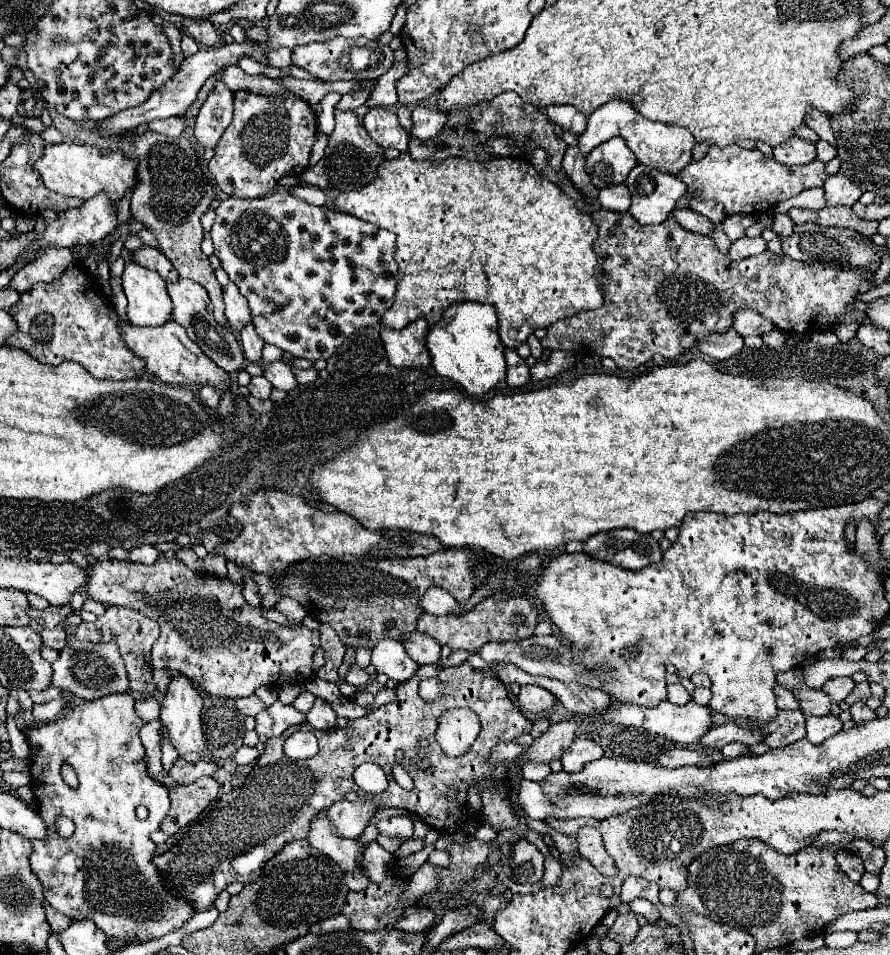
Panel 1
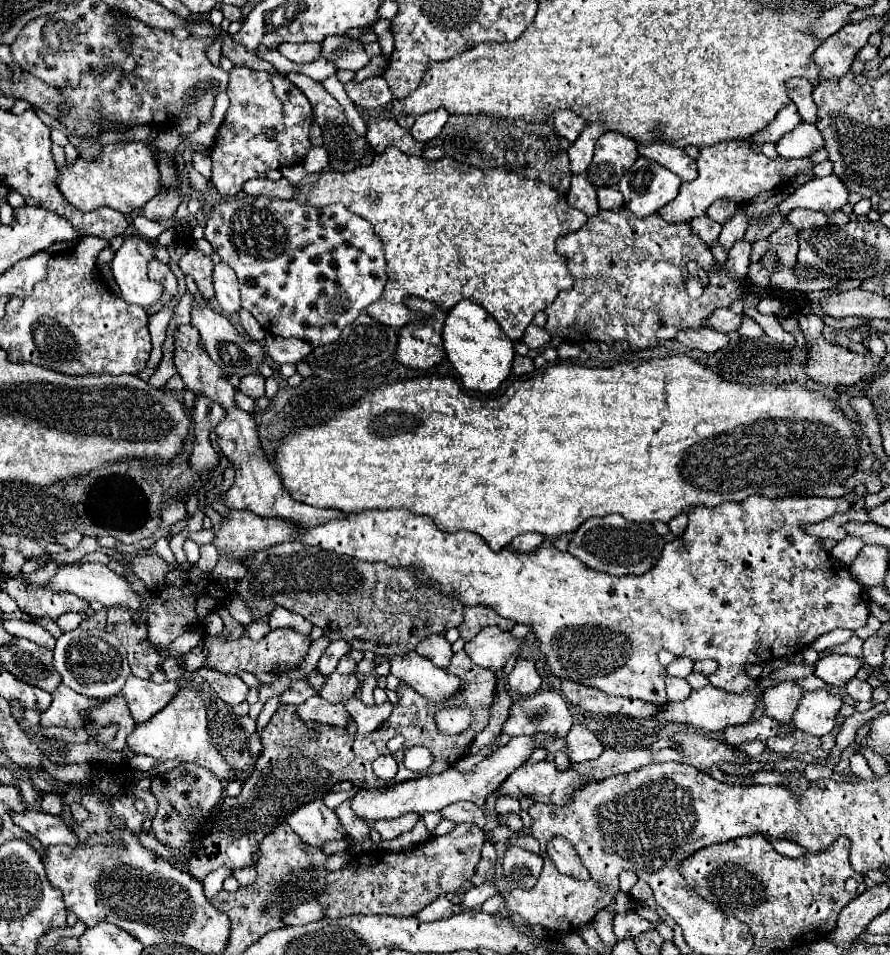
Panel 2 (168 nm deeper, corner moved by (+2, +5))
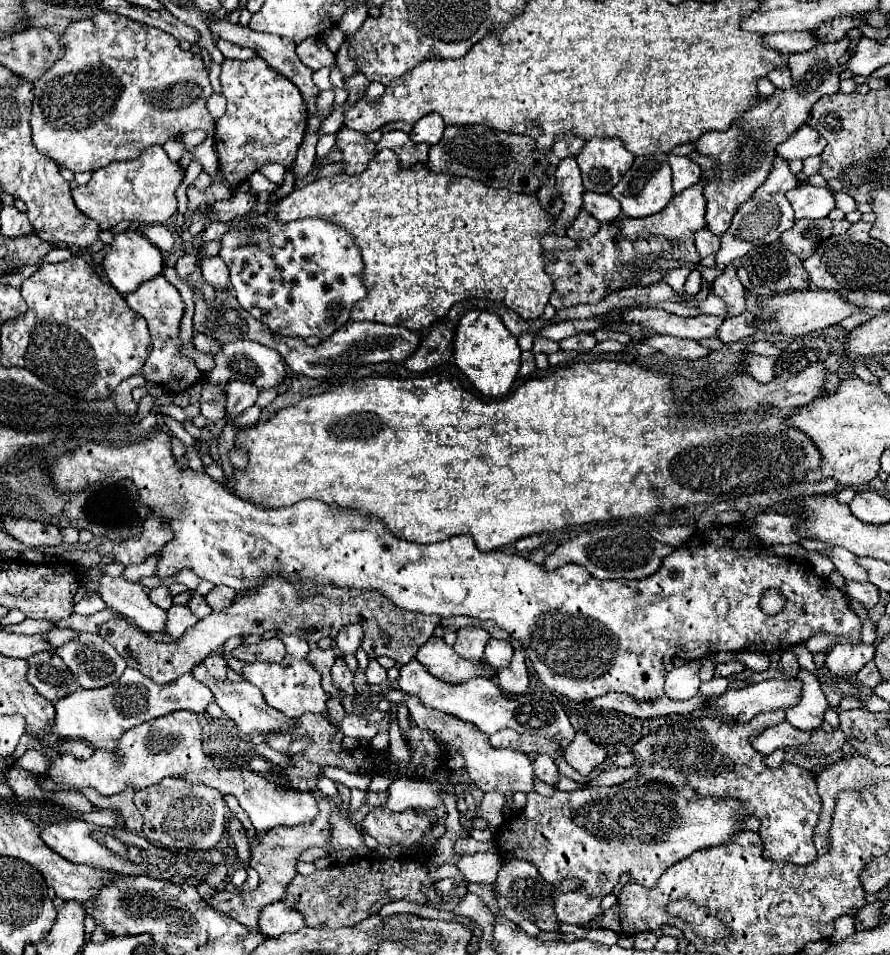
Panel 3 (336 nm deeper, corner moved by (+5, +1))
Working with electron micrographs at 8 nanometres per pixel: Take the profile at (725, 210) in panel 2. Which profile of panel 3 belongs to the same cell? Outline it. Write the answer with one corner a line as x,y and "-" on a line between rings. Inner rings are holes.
844,37
836,43
818,43
810,51
790,55
788,69
792,75
792,89
776,89
770,97
758,95
754,105
738,115
728,131
706,131
700,139
692,141
696,153
708,155
714,161
714,171
704,185
706,221
714,235
720,237
730,227
738,207
764,183
776,159
776,147
806,123
812,105
822,95
838,91
842,71
840,59
848,51
848,43
850,41

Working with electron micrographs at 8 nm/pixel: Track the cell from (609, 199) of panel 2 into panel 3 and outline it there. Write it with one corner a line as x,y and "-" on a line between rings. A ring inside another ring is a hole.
592,191
584,193
582,207
600,223
610,223
610,221
618,219
622,213
620,203
616,203
616,199
612,195
600,195
600,193
592,193

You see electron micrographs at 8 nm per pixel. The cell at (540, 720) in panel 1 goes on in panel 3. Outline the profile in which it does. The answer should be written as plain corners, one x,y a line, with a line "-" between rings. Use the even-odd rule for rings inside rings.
412,659
408,665
400,669
398,685
404,693
418,695
426,707
456,715
470,723
476,723
476,727
486,735
492,735
500,729
512,729
524,735
540,735
540,737
552,739
562,749
566,749
572,743
574,733
576,733
560,701
552,693
546,693
546,691
524,693
524,695
512,697
512,695
504,695
490,679
470,679
468,683
446,685
446,683
440,683
438,679
432,679
432,675
428,675
428,671
424,671
424,667
420,667
416,659

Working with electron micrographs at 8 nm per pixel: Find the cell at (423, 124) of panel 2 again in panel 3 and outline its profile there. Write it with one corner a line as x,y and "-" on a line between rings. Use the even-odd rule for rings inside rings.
428,113
428,115
424,115
418,123
414,123
414,129
412,129
412,133
410,133
410,139
412,139
414,143
426,141
426,143
434,145
434,143
438,143
438,141
442,139
444,127
446,127
446,125
444,125
444,121
440,119
440,115

